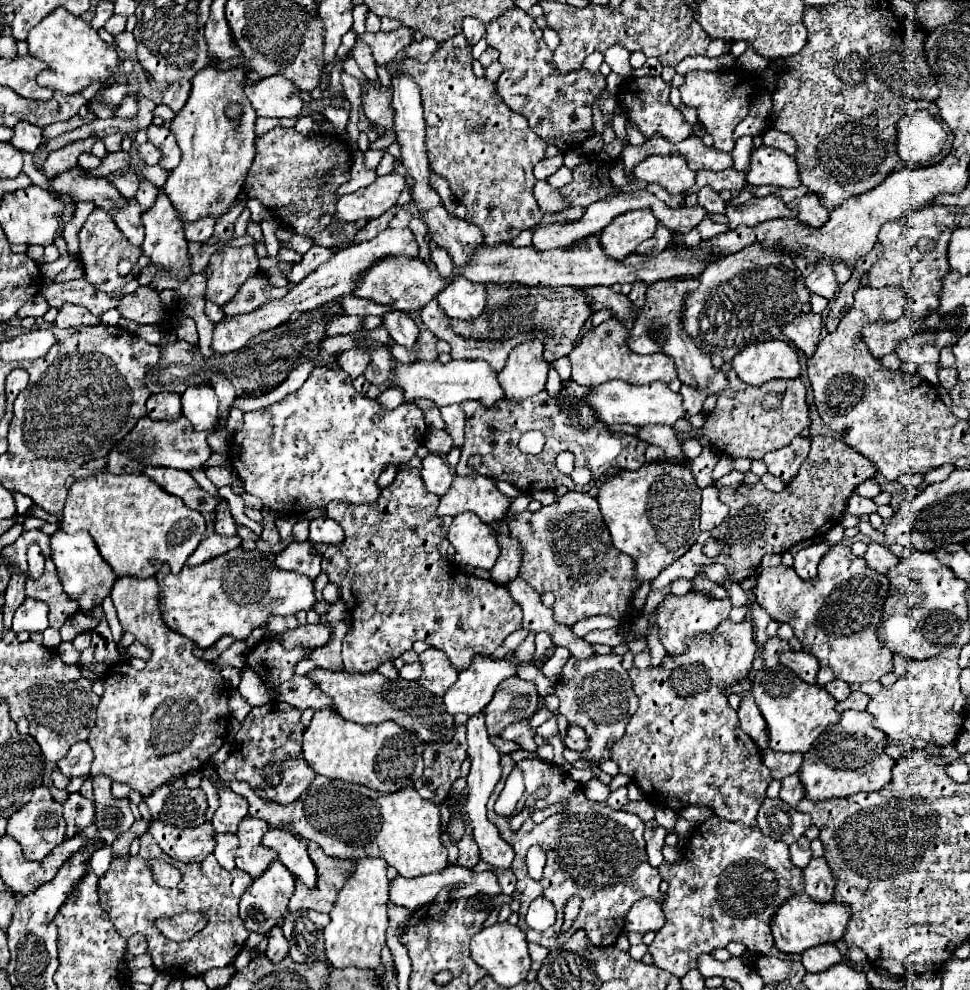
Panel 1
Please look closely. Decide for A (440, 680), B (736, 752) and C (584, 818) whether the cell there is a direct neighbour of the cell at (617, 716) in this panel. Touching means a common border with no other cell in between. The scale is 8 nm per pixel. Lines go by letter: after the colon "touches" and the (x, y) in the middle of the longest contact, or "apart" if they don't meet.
A: apart
B: touches (630, 717)
C: apart

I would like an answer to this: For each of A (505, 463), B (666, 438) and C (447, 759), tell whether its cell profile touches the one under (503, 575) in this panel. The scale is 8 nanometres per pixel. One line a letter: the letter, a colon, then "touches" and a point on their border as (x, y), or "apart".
A: apart
B: apart
C: apart

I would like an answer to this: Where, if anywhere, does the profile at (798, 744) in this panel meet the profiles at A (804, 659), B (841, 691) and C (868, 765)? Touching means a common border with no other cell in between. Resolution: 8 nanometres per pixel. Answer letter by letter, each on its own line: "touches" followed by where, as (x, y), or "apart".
A: touches (796, 674)
B: touches (830, 694)
C: touches (821, 733)

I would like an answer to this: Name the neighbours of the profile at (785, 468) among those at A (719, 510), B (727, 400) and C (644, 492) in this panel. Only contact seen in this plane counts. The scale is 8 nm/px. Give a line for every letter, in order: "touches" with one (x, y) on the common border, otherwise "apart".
A: apart
B: touches (780, 447)
C: apart

